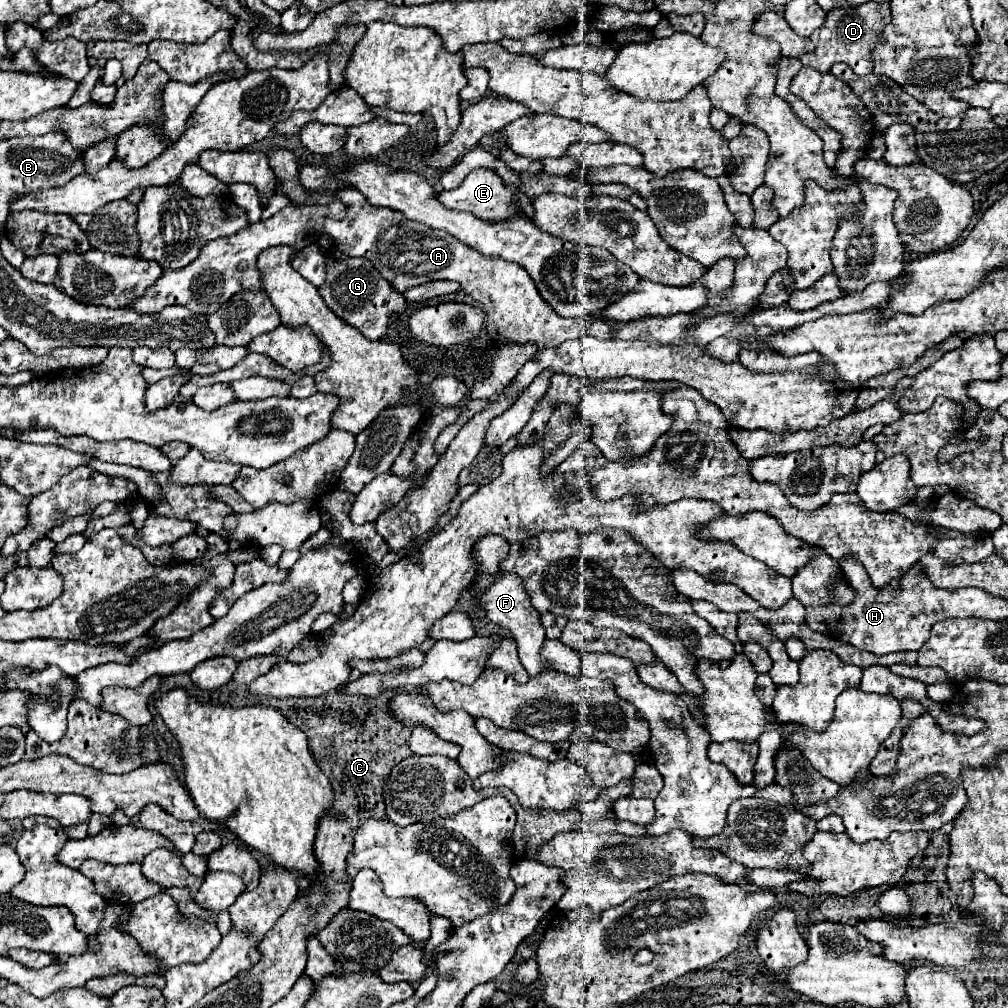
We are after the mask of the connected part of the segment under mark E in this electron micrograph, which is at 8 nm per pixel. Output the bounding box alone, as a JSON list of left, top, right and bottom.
[438,168,520,222]

